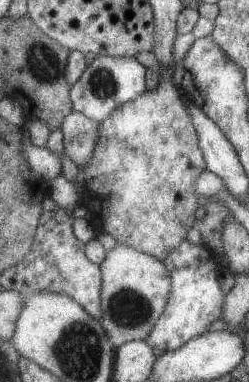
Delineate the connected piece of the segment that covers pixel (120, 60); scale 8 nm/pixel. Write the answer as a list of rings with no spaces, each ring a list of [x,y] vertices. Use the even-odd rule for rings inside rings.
[[[96,56],[87,69],[84,69],[78,82],[71,86],[73,112],[100,123],[106,120],[114,109],[125,105],[128,101],[136,100],[136,97],[147,91],[145,76],[146,67],[135,57]]]

